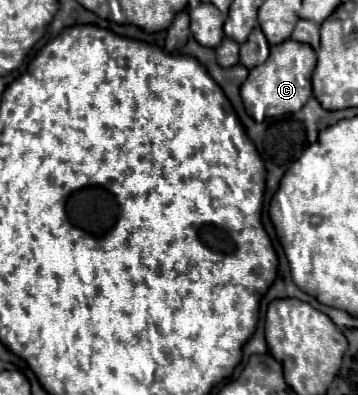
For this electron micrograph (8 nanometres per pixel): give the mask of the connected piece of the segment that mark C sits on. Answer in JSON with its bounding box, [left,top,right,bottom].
[241,39,315,122]

